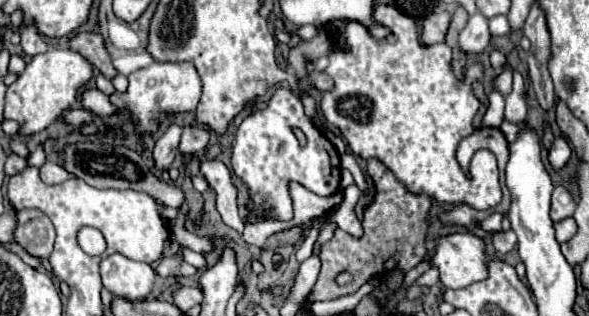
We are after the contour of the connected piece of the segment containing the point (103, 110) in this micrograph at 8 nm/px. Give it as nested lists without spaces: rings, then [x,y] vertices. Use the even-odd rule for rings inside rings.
[[[84,89],[80,95],[80,101],[82,101],[82,107],[88,107],[90,111],[94,111],[102,117],[112,115],[116,111],[116,107],[108,101],[108,95],[102,93],[100,89]]]

